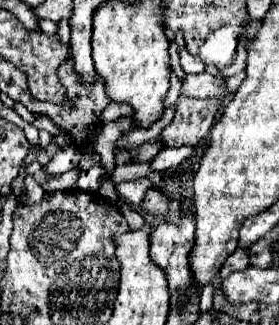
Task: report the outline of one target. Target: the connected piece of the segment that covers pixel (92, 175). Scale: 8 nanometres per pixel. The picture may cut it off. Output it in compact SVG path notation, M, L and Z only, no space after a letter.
M99 164L91 166L89 170L81 170L81 178L79 178L79 190L85 192L97 192L99 188L99 178L103 176L103 168Z

